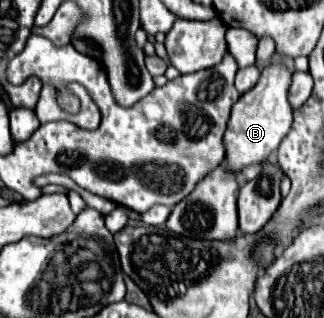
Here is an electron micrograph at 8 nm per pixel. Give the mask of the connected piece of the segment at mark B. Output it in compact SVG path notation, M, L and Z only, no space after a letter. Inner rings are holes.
M271 61L263 71L255 87L245 91L231 109L231 119L225 131L225 161L221 163L227 171L241 173L247 165L257 165L267 159L289 133L293 121L293 109L287 99L291 85L291 71L281 61Z

